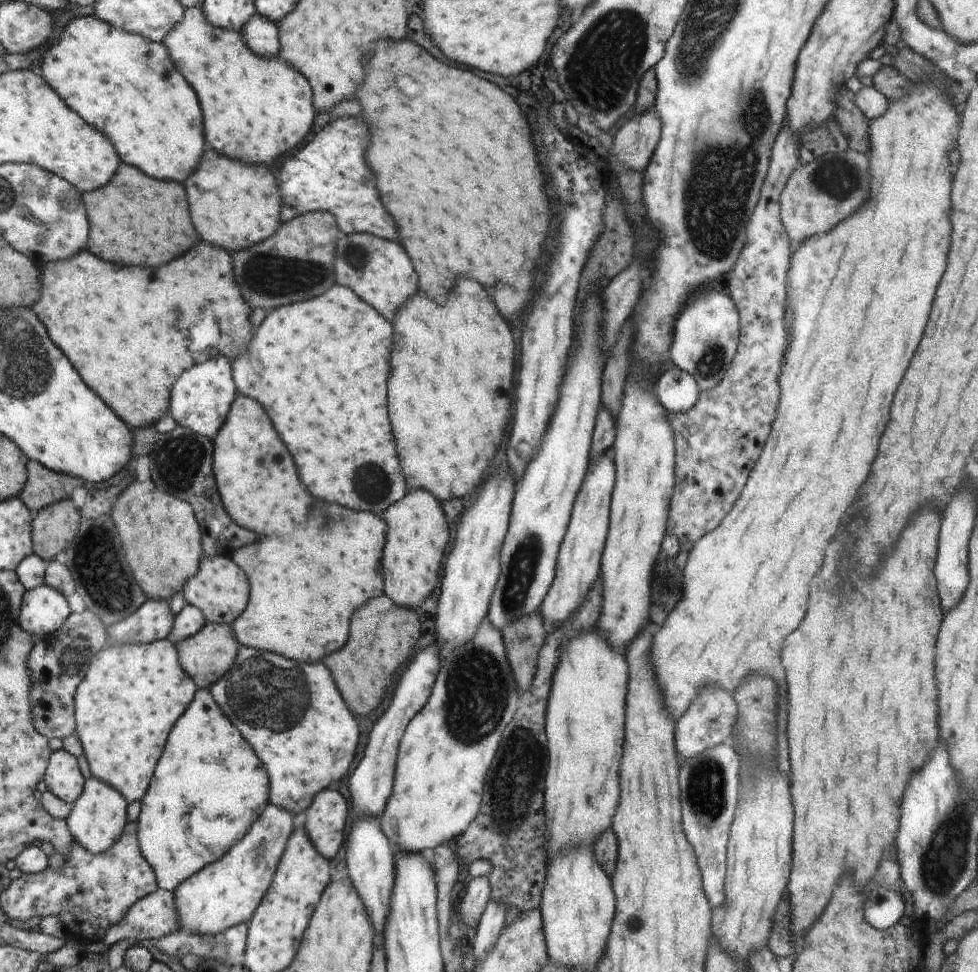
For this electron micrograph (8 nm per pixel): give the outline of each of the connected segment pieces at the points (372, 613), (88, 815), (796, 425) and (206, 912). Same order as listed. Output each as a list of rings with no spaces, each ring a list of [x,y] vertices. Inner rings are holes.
[[[388,596],[374,598],[374,602],[366,606],[366,610],[358,610],[358,618],[354,618],[354,638],[350,638],[350,646],[346,646],[346,650],[340,650],[338,654],[330,654],[330,658],[326,658],[326,666],[334,670],[334,678],[338,678],[338,686],[342,686],[346,702],[350,702],[350,710],[359,714],[359,718],[367,721],[368,714],[376,710],[396,670],[410,656],[420,636],[422,634],[418,614],[408,607],[399,607]]]
[[[91,777],[86,780],[85,792],[72,805],[66,819],[69,830],[77,844],[92,854],[106,853],[121,838],[126,826],[126,798],[113,786]]]
[[[931,81],[913,82],[913,90],[907,97],[900,101],[889,101],[886,114],[880,118],[869,121],[869,136],[872,142],[872,152],[870,152],[870,164],[872,164],[872,180],[870,180],[870,202],[866,204],[864,210],[858,214],[846,218],[839,222],[830,232],[825,235],[816,235],[804,239],[796,248],[792,249],[787,274],[787,304],[794,310],[794,320],[792,320],[791,331],[788,333],[790,340],[783,356],[783,365],[779,374],[779,401],[775,410],[775,419],[771,424],[771,431],[763,446],[762,452],[750,471],[746,484],[743,486],[740,496],[734,503],[732,510],[724,517],[724,520],[709,533],[704,534],[689,551],[688,559],[683,570],[683,593],[682,600],[668,614],[663,625],[657,628],[653,634],[653,641],[649,657],[653,666],[655,681],[659,692],[663,698],[663,704],[671,718],[677,720],[688,710],[690,703],[697,697],[697,694],[706,687],[720,687],[733,695],[736,689],[748,679],[752,674],[766,674],[774,678],[778,684],[780,700],[778,702],[779,714],[777,716],[777,737],[778,737],[778,768],[787,772],[790,776],[790,759],[787,740],[788,711],[786,705],[788,685],[784,668],[780,666],[780,650],[782,642],[788,634],[792,634],[804,614],[806,614],[806,604],[808,604],[808,586],[812,576],[820,570],[822,558],[826,544],[834,538],[840,520],[846,512],[846,508],[854,502],[858,488],[870,474],[872,460],[878,454],[878,442],[880,436],[888,424],[888,412],[892,406],[894,392],[898,388],[898,382],[904,378],[906,368],[914,356],[914,350],[920,344],[920,338],[924,334],[930,306],[934,300],[934,290],[944,274],[946,268],[946,256],[948,256],[948,246],[950,246],[950,164],[948,164],[948,150],[952,148],[952,128],[958,120],[955,108],[947,98],[947,91],[943,87],[936,87]]]
[[[270,802],[262,822],[254,821],[254,830],[238,841],[224,857],[206,865],[173,890],[179,918],[179,930],[191,935],[217,935],[226,929],[247,923],[260,908],[265,892],[270,888],[280,857],[292,834],[292,816]]]

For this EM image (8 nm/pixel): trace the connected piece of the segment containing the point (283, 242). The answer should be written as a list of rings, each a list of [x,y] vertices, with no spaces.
[[[328,211],[298,214],[286,221],[277,233],[261,243],[232,252],[234,278],[254,308],[278,308],[282,304],[302,302],[320,296],[330,289],[335,280],[335,252],[338,246],[338,222]]]

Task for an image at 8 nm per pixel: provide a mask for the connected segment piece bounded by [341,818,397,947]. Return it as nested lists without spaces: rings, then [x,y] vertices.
[[[356,819],[350,828],[350,838],[347,839],[347,850],[342,857],[342,865],[347,867],[348,878],[360,895],[365,909],[368,911],[373,925],[374,944],[378,946],[378,937],[384,938],[387,919],[391,912],[391,901],[395,890],[397,870],[394,870],[394,854],[390,848],[390,841],[381,829],[380,819]]]

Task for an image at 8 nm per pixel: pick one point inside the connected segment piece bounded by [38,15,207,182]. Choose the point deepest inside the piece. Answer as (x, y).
(125, 84)

